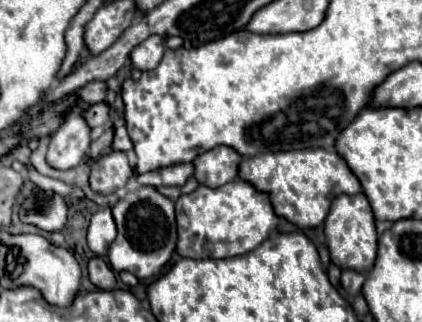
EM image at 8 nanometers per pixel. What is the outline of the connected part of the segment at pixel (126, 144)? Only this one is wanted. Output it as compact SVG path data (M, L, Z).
M117 120L115 122L115 142L113 142L113 148L115 150L123 150L127 154L133 152L133 142L125 130L125 122L123 120Z

